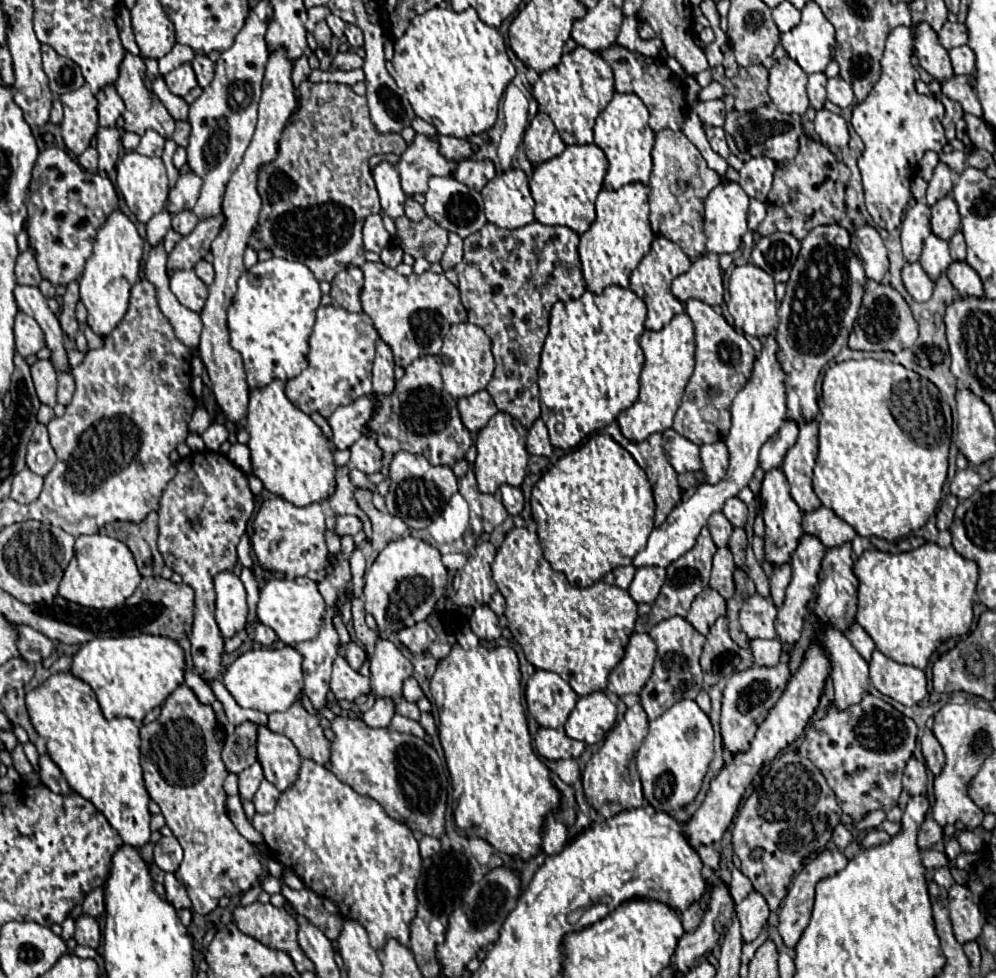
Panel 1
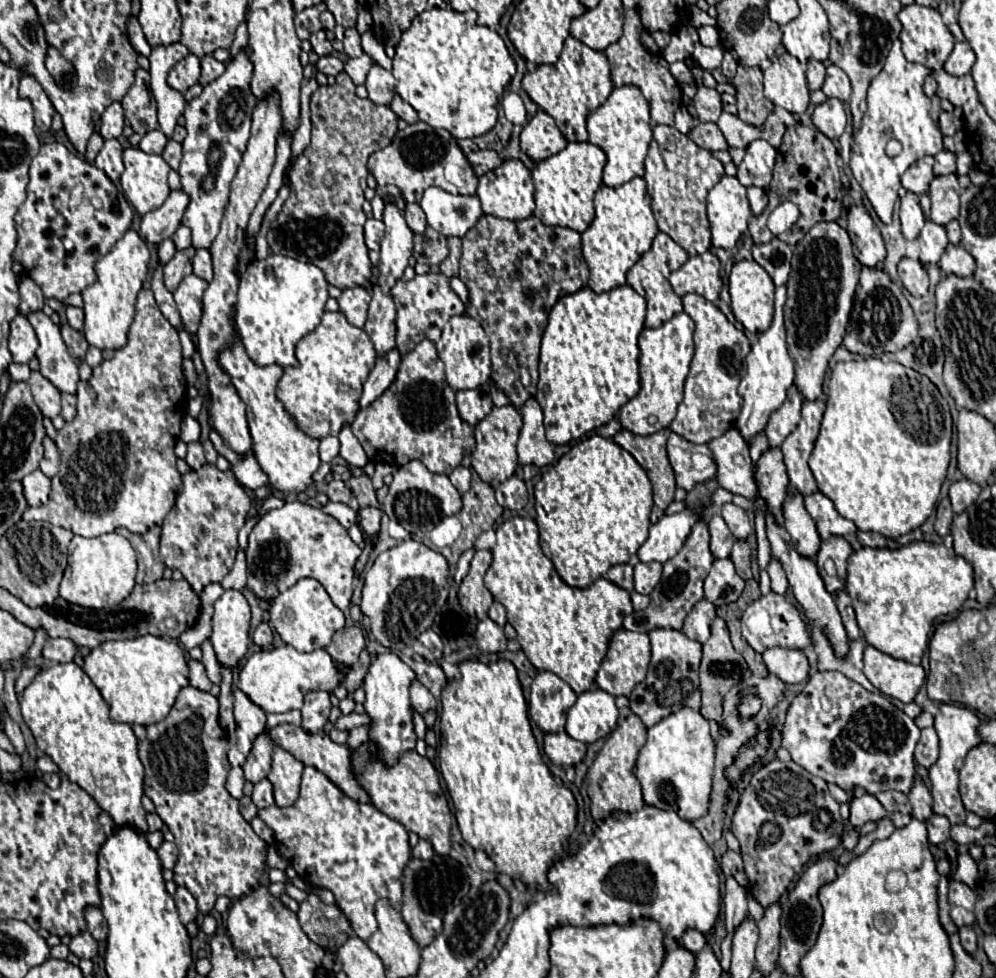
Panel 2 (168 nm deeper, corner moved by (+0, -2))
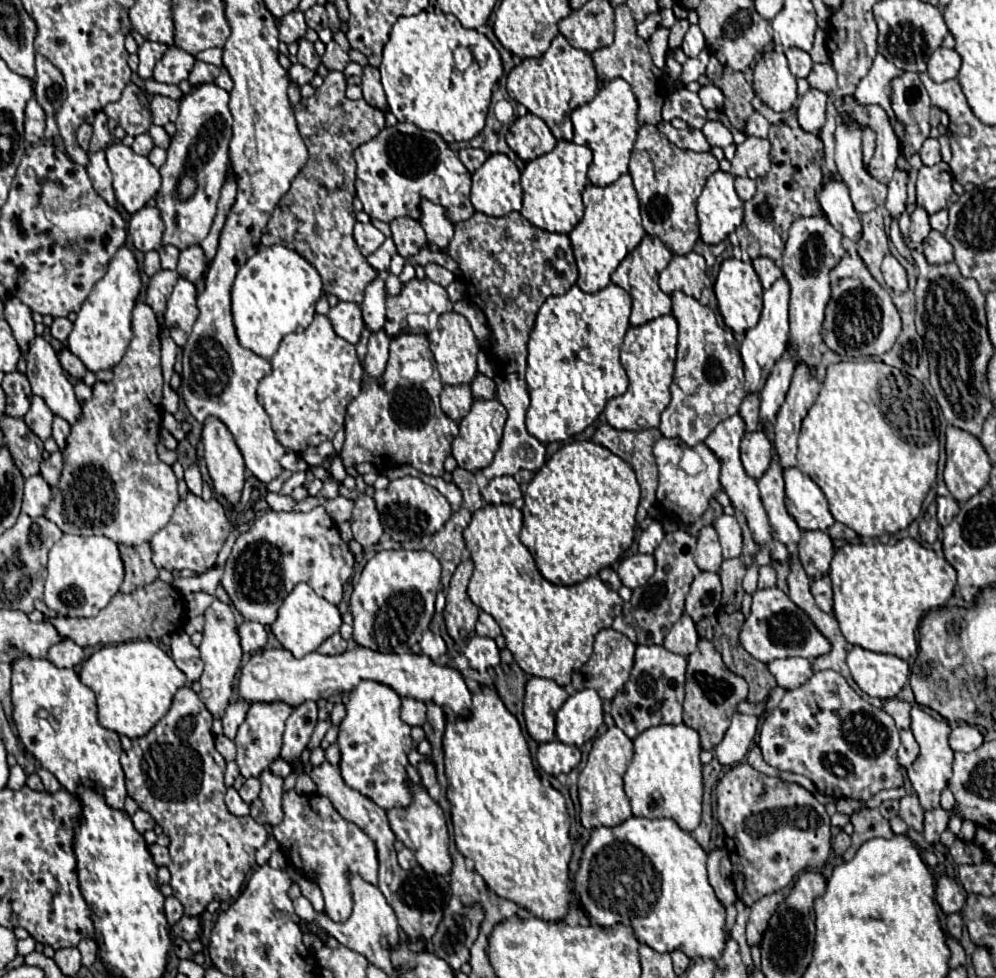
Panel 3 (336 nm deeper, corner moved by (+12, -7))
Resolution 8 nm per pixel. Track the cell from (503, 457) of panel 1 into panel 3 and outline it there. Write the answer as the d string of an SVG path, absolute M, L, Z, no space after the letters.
M498 400L474 402L470 414L460 422L460 438L456 438L452 444L452 456L456 458L458 466L462 466L464 470L470 470L470 472L484 470L486 466L490 466L490 462L494 460L494 454L500 446L506 418L508 418L508 412Z

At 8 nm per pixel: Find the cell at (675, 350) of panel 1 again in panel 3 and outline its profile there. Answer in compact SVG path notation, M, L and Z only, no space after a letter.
M672 314L660 316L656 320L646 322L644 326L630 328L626 332L620 360L622 366L626 368L630 384L626 394L612 398L604 408L604 416L612 428L630 432L658 428L660 414L670 402L670 384L676 362L676 338L678 338L678 324Z

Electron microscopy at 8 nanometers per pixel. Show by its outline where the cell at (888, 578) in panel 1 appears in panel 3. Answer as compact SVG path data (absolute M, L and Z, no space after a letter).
M914 538L898 540L896 544L844 544L836 550L830 564L830 580L834 590L834 616L840 622L844 638L870 652L892 654L902 660L908 660L916 654L916 630L922 616L934 608L942 608L956 586L956 570L934 554L934 550L924 548Z

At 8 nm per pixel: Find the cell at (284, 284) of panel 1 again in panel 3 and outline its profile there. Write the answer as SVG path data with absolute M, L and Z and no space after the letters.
M284 246L260 248L238 270L232 286L232 316L240 346L270 360L286 334L306 330L320 296L320 276L302 256Z

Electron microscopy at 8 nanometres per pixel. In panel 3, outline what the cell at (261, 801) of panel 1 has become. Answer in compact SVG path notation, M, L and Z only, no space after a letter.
M248 778L244 782L244 786L238 790L238 794L240 794L240 798L246 804L252 804L252 800L256 800L258 794L260 794L260 782L258 782L258 778Z

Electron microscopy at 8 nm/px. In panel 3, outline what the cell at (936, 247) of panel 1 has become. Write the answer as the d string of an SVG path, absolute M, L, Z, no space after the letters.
M918 206L912 216L910 216L912 224L910 224L910 238L912 242L916 242L918 246L922 246L922 242L926 240L926 234L930 234L930 222L928 222L928 214Z

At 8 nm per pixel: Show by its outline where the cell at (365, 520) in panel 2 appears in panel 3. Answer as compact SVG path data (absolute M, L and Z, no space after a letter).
M362 496L356 500L352 518L352 532L354 532L354 540L362 546L374 546L378 544L380 536L382 536L382 524L380 524L380 516L378 510L374 506L374 500L370 496Z

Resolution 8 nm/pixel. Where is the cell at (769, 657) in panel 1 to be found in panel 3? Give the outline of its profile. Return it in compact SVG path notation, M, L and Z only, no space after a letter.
M784 658L768 662L770 674L776 678L776 684L784 690L798 688L812 676L812 664L806 658Z

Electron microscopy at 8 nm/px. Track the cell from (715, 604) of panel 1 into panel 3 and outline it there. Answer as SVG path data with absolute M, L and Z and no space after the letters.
M682 614L682 618L670 628L670 632L664 638L664 646L670 652L688 656L696 650L698 644L698 632L694 626L694 620L688 614Z

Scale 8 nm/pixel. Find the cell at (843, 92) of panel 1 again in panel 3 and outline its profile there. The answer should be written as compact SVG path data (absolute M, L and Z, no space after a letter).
M814 64L812 72L808 74L808 84L824 94L834 94L836 92L836 72L832 70L830 64Z

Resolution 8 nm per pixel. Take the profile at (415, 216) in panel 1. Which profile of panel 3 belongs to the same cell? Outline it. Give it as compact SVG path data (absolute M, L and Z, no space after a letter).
M408 216L394 218L394 222L390 222L390 228L392 228L392 240L402 258L410 258L422 246L426 246L426 236L418 220Z

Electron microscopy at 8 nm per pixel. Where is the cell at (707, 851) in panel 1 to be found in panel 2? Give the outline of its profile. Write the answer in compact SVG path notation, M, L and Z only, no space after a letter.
M728 850L723 854L720 867L725 877L733 876L737 871L743 869L743 859L740 852Z

